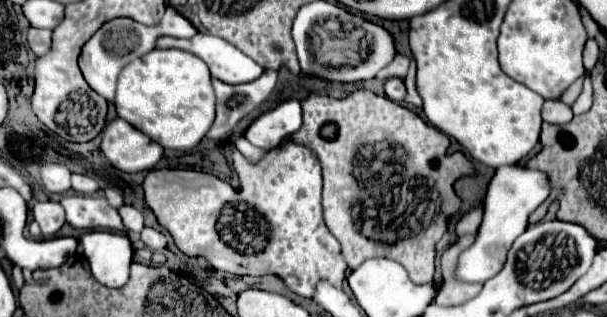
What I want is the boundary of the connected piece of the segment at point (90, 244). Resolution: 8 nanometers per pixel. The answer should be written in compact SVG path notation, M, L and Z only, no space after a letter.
M91 231L79 235L83 243L83 255L87 257L93 277L107 287L123 287L129 279L131 265L131 241L121 233Z

